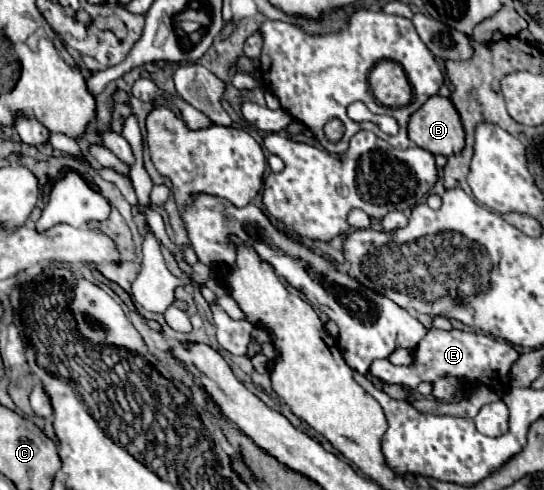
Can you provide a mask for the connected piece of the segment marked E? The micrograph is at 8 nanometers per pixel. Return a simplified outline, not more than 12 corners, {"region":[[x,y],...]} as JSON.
{"region":[[430,329],[410,365],[376,359],[384,383],[456,401],[458,385],[510,387],[520,353],[484,333]]}

